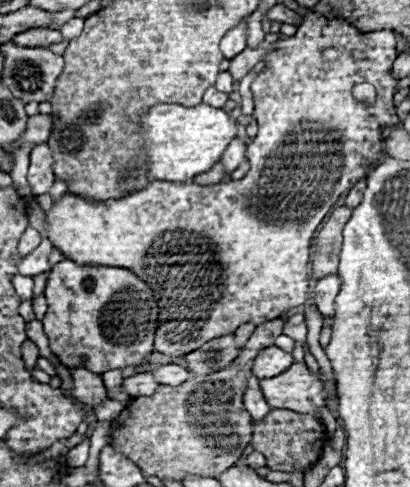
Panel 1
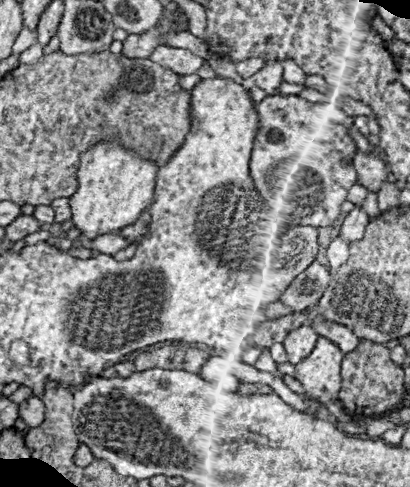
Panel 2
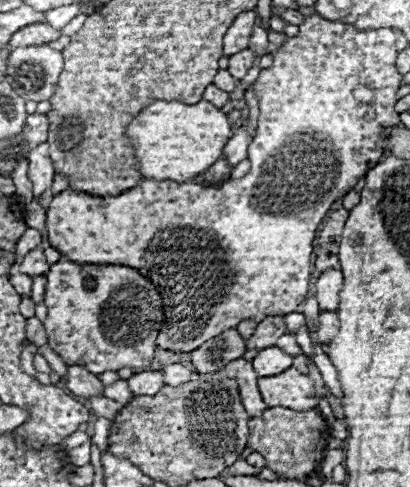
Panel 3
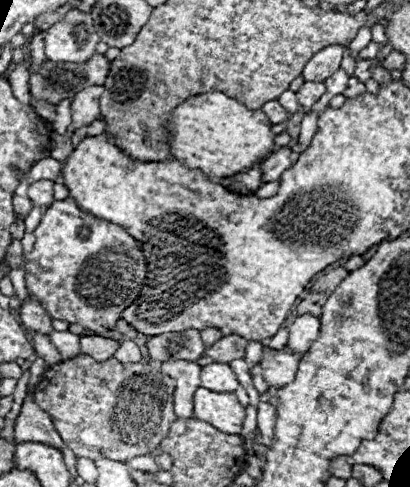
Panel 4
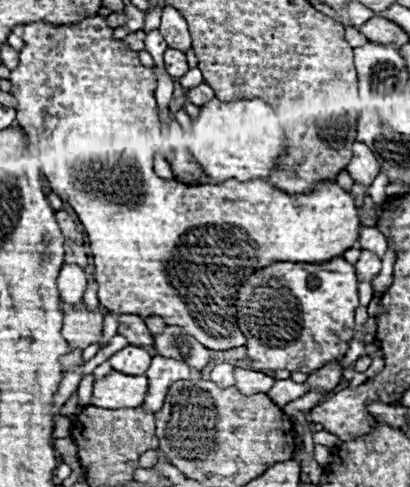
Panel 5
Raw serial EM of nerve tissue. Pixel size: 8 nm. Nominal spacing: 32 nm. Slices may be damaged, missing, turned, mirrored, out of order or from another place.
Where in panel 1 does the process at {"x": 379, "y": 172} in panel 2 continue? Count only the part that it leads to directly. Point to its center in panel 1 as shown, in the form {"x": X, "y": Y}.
{"x": 89, "y": 389}

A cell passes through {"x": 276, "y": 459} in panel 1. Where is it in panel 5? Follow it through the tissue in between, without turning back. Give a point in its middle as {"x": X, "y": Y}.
{"x": 109, "y": 443}

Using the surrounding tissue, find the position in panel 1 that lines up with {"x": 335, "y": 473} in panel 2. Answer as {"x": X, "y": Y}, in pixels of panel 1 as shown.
{"x": 387, "y": 430}

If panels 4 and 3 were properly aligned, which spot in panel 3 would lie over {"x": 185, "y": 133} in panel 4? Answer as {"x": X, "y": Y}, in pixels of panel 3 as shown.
{"x": 142, "y": 150}

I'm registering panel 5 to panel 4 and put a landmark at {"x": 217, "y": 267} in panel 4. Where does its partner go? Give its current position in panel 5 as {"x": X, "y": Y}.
{"x": 177, "y": 260}

